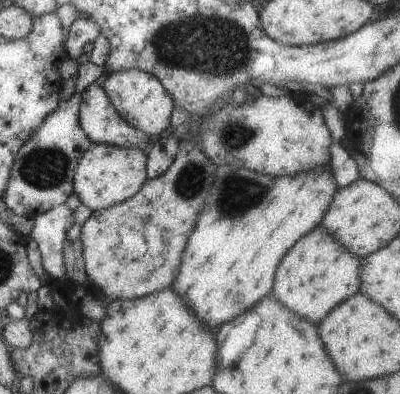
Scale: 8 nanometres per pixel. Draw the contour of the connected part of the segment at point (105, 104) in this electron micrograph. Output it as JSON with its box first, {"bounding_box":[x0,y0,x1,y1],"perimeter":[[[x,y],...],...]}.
{"bounding_box":[78,82,150,149],"perimeter":[[[99,82],[89,84],[80,94],[78,122],[92,143],[148,149],[150,136],[131,127],[114,110]]]}

